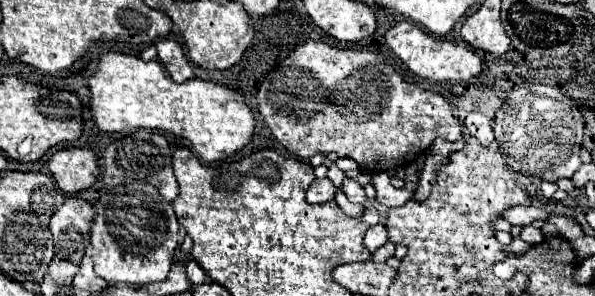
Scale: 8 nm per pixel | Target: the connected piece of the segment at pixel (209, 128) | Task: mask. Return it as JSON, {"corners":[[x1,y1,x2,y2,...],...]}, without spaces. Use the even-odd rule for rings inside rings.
{"corners":[[109,51,101,55,97,73,89,79,91,113,101,131,123,131,135,127,161,129,191,141,195,153,211,163,239,153,253,137,255,117,243,97,227,87,203,79,175,83,159,61,143,61]]}

